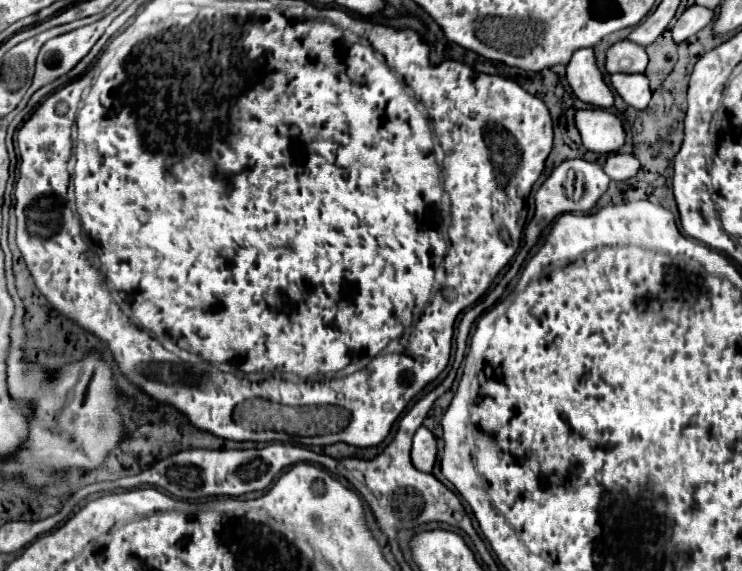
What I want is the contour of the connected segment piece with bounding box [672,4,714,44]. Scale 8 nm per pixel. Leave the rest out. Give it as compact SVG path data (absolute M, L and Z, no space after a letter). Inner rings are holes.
M690 6L674 24L672 28L672 38L676 44L688 40L690 36L694 36L696 32L700 32L710 20L712 20L714 12L704 8L704 6Z

